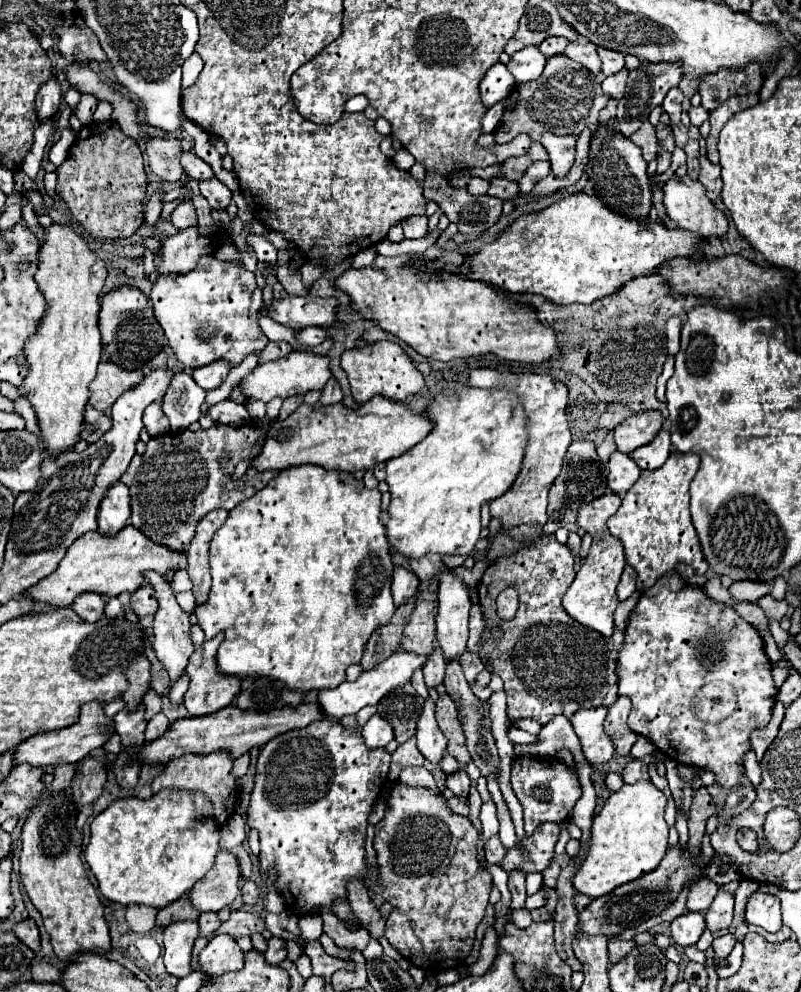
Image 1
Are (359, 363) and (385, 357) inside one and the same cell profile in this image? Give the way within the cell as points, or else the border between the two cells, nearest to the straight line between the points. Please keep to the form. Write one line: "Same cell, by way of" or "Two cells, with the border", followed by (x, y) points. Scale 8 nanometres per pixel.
Same cell, by way of (371, 360)

